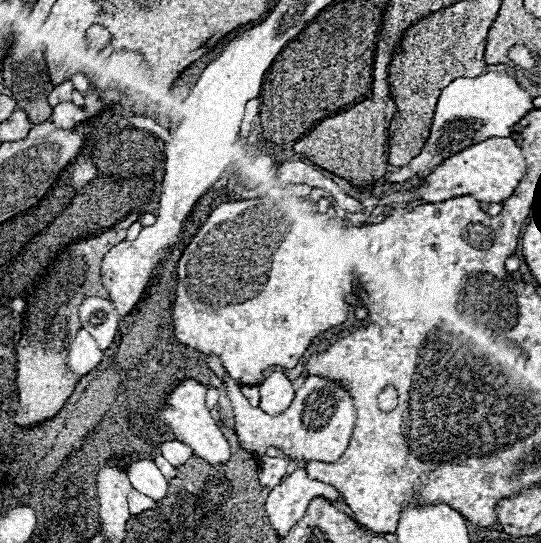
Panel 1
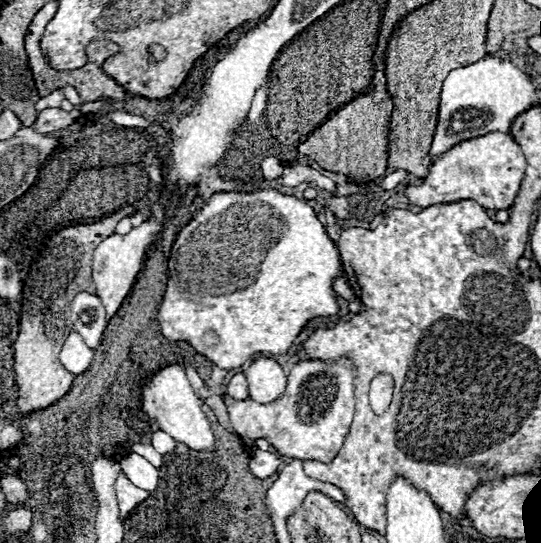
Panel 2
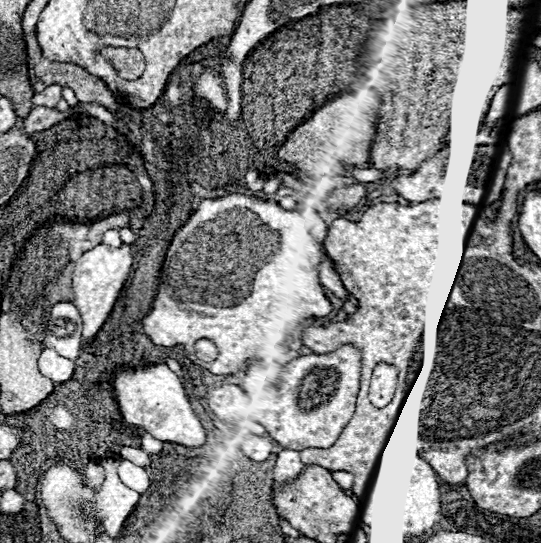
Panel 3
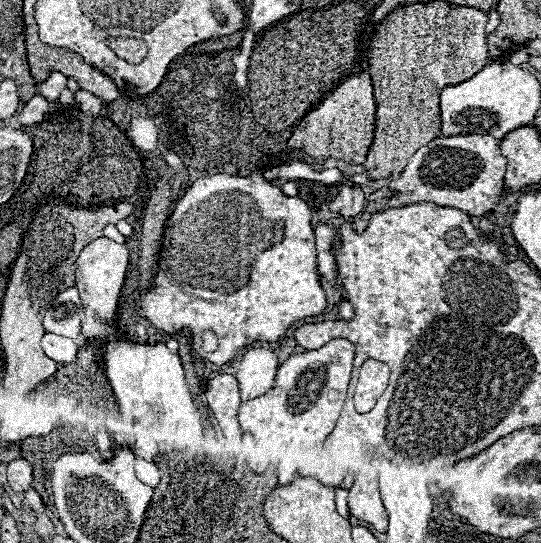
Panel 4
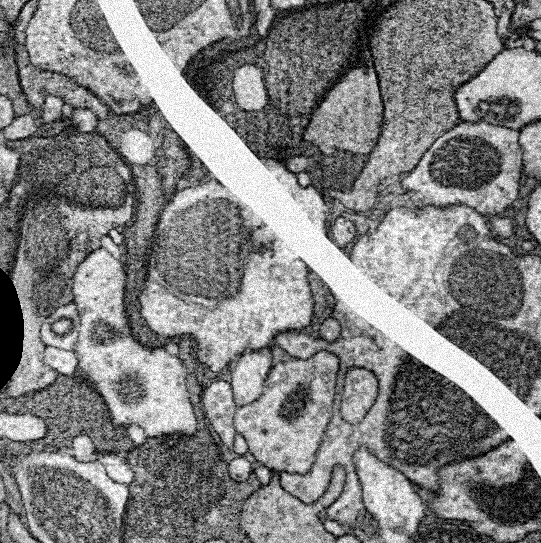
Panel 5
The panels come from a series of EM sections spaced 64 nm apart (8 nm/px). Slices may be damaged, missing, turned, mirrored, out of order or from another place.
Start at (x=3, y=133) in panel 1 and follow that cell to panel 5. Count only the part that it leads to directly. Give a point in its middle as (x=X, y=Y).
(x=1, y=115)

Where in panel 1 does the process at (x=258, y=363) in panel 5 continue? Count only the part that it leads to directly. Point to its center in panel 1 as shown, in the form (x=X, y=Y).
(x=277, y=392)

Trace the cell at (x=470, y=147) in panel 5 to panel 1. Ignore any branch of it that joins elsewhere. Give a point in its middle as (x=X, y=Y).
(x=491, y=171)

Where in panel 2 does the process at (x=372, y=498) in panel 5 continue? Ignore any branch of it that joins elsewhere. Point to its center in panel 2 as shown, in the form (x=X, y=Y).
(x=415, y=533)

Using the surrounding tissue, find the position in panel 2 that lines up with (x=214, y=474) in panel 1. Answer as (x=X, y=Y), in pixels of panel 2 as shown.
(x=208, y=471)

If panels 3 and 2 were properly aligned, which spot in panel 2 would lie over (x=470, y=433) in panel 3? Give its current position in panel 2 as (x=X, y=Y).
(x=458, y=451)

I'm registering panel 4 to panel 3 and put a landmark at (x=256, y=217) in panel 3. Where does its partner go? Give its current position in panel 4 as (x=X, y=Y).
(x=259, y=205)

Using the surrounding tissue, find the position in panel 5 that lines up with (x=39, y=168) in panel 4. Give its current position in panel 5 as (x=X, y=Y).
(x=34, y=180)

